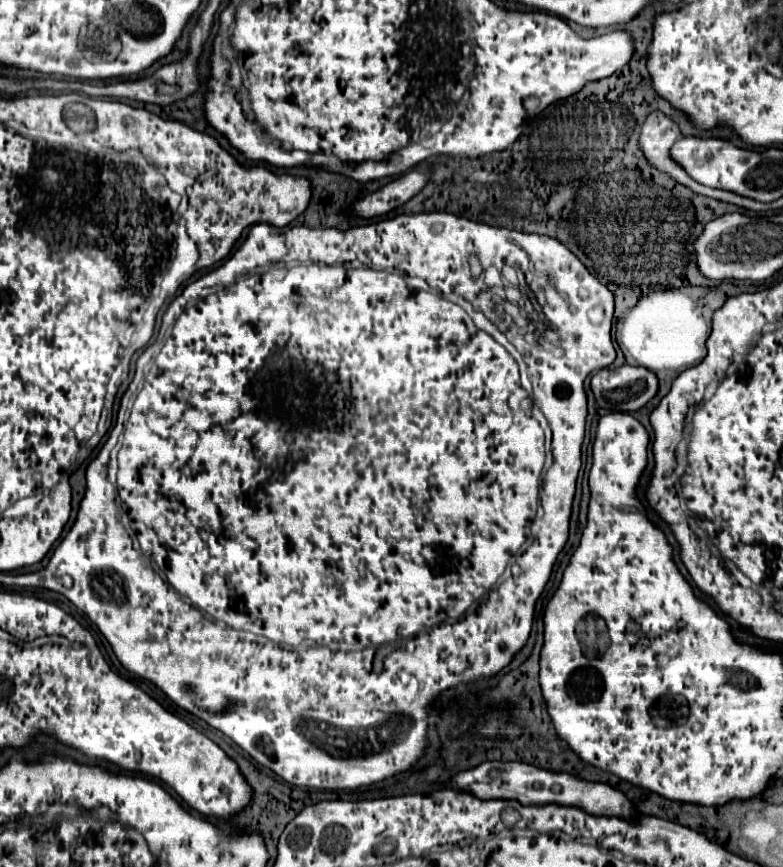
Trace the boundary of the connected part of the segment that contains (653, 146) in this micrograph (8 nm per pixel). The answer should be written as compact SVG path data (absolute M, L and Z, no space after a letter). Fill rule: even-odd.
M656 110L646 118L642 126L640 148L650 164L654 164L662 172L668 172L676 182L684 186L702 186L694 178L688 178L688 172L682 170L682 166L670 156L670 148L680 136L680 126L674 120L670 120L664 112Z

